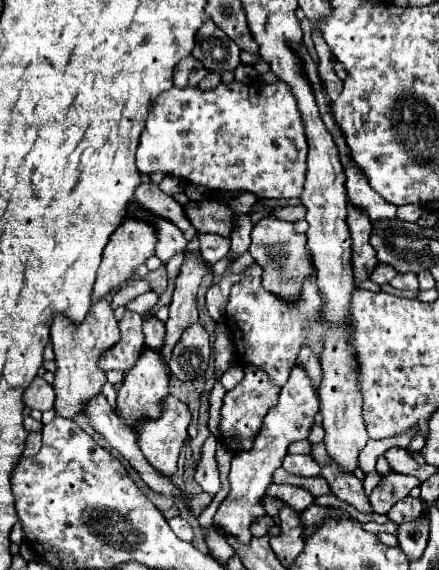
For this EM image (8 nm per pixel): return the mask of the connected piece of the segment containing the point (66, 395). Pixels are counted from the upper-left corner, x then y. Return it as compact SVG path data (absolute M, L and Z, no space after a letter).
M100 297L90 311L86 313L84 321L80 325L76 325L70 317L62 315L62 313L54 313L52 317L52 345L54 345L54 355L56 355L56 379L52 383L54 391L56 391L56 415L72 419L74 415L80 413L84 401L92 399L94 395L100 393L102 385L106 383L106 373L98 371L98 355L106 349L110 349L110 345L114 345L120 339L120 331L118 331L118 321L114 317L114 309L112 305Z

